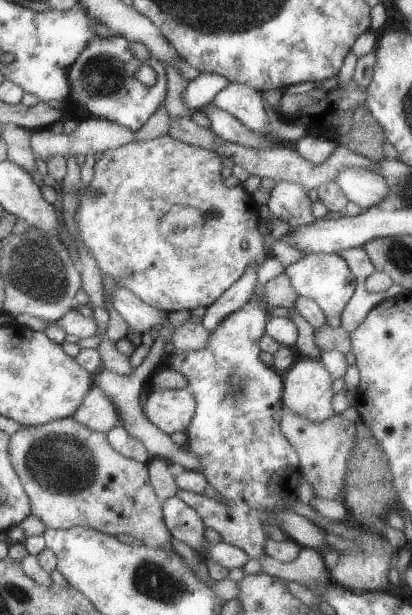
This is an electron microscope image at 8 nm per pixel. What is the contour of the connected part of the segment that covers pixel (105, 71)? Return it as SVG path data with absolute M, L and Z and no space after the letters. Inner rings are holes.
M118 34L108 37L94 37L78 53L77 59L67 69L70 87L68 100L84 108L94 118L109 120L132 132L138 130L162 104L167 89L165 66L154 57L140 61L132 55L128 41ZM146 64L155 72L155 82L145 86L136 79L138 67Z

